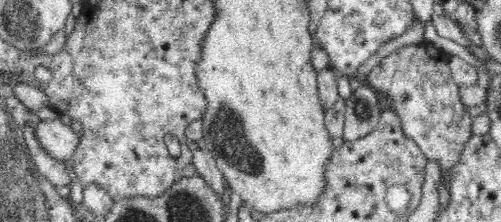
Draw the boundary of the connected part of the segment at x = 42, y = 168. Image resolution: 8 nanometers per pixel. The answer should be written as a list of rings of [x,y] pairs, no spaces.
[[[27,125],[22,129],[25,143],[28,147],[28,155],[34,161],[36,171],[38,171],[49,183],[57,187],[69,185],[71,178],[65,171],[64,162],[58,161],[51,157],[43,146],[39,144],[37,136],[35,136],[35,126]]]

